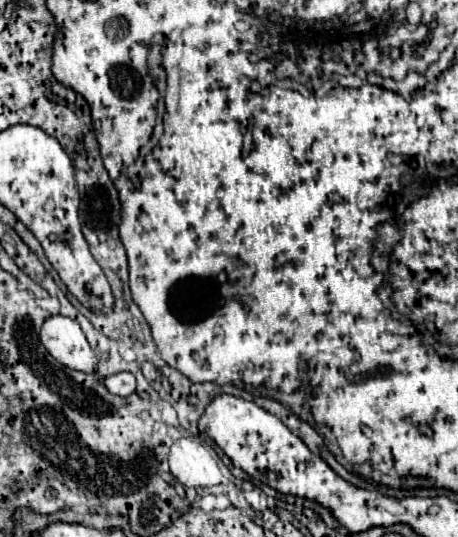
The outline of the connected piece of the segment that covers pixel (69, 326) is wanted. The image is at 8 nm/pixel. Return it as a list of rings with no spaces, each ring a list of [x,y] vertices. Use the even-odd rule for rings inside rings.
[[[62,314],[48,318],[40,330],[40,342],[60,364],[82,372],[96,370],[96,356],[76,320]]]

